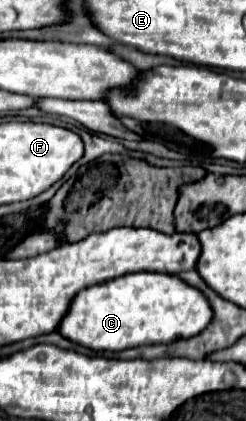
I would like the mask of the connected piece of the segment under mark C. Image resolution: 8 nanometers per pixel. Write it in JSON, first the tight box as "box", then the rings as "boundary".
{"box":[58,273,214,351],"boundary":[[[130,273],[78,293],[58,333],[92,351],[122,351],[196,337],[210,325],[212,317],[214,309],[206,295],[178,275]]]}

